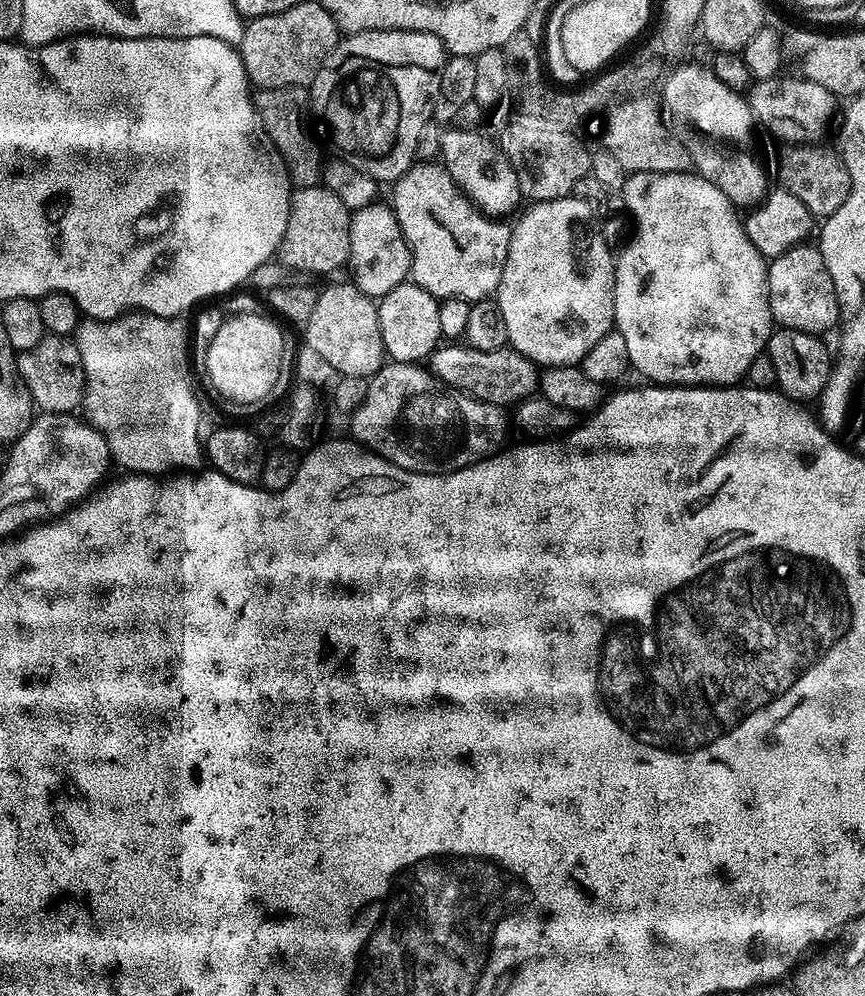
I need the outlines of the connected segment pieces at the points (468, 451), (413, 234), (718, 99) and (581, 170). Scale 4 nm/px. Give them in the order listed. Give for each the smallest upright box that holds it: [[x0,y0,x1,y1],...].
[[350,362,510,476],[390,160,512,302],[662,62,770,206],[498,114,592,202]]

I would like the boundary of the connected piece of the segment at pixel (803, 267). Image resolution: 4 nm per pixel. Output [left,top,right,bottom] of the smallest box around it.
[768,242,840,336]

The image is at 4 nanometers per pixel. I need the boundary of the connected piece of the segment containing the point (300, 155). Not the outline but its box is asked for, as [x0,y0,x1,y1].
[254,87,322,188]

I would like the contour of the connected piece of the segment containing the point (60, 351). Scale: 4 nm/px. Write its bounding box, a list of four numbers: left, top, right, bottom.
[16,335,84,413]

